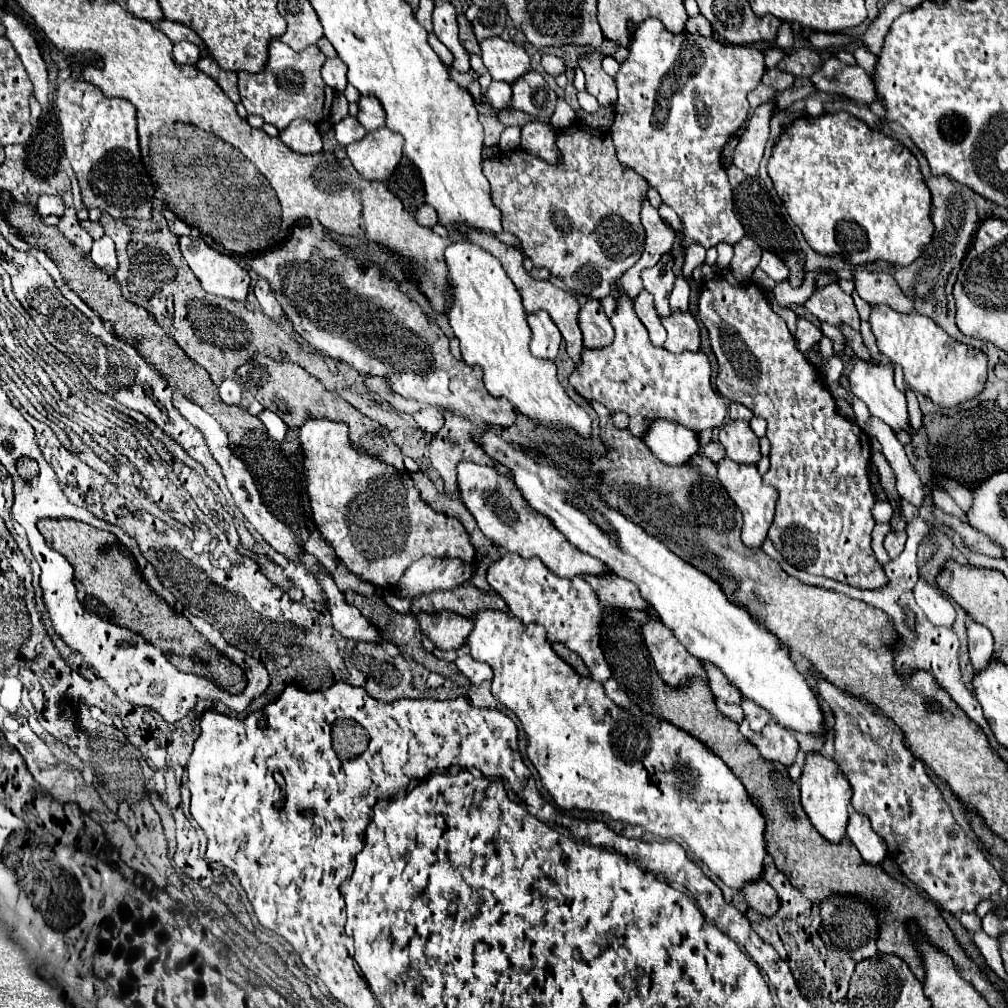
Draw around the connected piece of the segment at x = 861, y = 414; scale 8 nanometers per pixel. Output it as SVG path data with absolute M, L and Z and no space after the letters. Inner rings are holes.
M852 397L852 401L854 401L854 407L852 409L854 409L854 415L856 415L856 425L864 427L872 419L872 415L870 415L868 407L862 401L856 401L856 397Z

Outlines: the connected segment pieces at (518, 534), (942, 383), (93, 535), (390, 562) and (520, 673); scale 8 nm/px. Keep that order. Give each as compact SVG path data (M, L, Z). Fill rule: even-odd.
M460 461L456 465L456 471L458 471L458 491L464 505L474 515L480 531L496 545L502 545L524 559L540 557L544 565L548 565L548 569L558 577L606 573L606 565L602 561L596 561L594 557L576 549L572 543L568 543L568 539L560 531L552 529L552 525L548 525L548 521L540 517L540 513L532 513L532 509L524 505L524 497L516 493L516 487L512 485L506 473L470 461Z
M878 303L872 305L870 325L880 353L886 355L890 363L900 365L906 383L932 403L940 407L956 407L958 403L974 399L984 389L988 357L982 351L954 341L946 331L936 327L932 319L920 313L900 315L888 305Z
M40 521L40 533L46 537L48 545L62 553L74 567L74 581L78 587L78 599L90 613L102 613L108 621L128 627L144 635L152 645L164 643L168 661L180 671L188 671L214 681L218 687L240 693L244 689L244 671L218 649L214 649L192 625L190 621L174 611L162 597L158 597L148 583L138 573L138 563L112 533L90 527L80 521Z
M308 419L298 433L302 447L304 463L302 471L306 475L306 491L312 505L312 517L322 533L322 537L334 547L336 557L352 571L354 575L370 581L382 589L394 589L398 585L404 569L420 559L422 555L432 557L460 557L466 563L472 563L476 553L470 543L470 535L456 517L434 511L428 503L420 499L418 489L410 473L400 473L392 465L386 465L374 457L358 453L348 439L348 427L344 423L328 419Z
M492 609L476 611L474 629L466 645L474 659L492 667L494 677L490 691L504 707L516 713L524 739L528 741L528 759L558 807L604 813L612 819L640 825L664 839L680 841L732 889L742 889L748 881L762 877L766 821L750 801L742 781L700 741L640 709L616 707L608 701L600 683L580 677L554 653L544 629L532 625L524 627L524 623L510 613Z

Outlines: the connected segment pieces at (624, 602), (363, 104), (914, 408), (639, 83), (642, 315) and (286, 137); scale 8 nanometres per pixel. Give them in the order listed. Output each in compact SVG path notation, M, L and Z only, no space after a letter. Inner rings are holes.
M608 571L606 575L584 575L590 587L596 591L598 599L606 607L628 607L628 609L646 609L648 603L640 597L632 581L624 581L616 573Z
M360 95L356 117L364 125L366 131L374 131L374 129L384 127L384 109L380 107L380 101L372 95Z
M906 387L906 399L908 399L908 423L910 423L910 437L914 437L918 433L918 429L922 427L922 413L920 413L920 407L918 407L918 401L916 401L916 395L910 387Z
M646 19L644 23L638 25L638 29L634 33L634 39L632 39L630 53L620 63L620 71L616 73L618 101L616 101L616 107L614 107L614 123L610 127L610 137L614 139L618 161L620 161L620 165L624 169L632 169L640 177L644 177L650 183L650 187L654 187L660 193L662 203L666 203L668 207L672 207L678 213L678 217L682 221L682 243L680 245L684 249L690 243L698 243L698 245L704 245L706 249L710 249L710 247L716 247L720 241L740 241L740 237L744 237L744 229L742 229L740 221L736 219L736 215L732 211L732 189L730 189L728 175L726 175L724 165L722 165L722 147L726 145L726 141L730 139L730 135L734 135L736 129L746 121L746 117L750 113L750 105L746 101L746 95L760 83L764 71L766 71L766 67L764 67L764 53L762 51L758 51L754 47L726 45L726 43L720 43L718 39L714 39L714 37L704 37L700 33L694 33L694 35L690 35L688 31L670 33L662 25L660 19Z
M642 291L636 299L634 299L634 309L636 309L636 315L638 319L644 323L644 327L648 329L650 333L650 341L656 345L656 347L662 347L664 345L664 337L666 337L666 329L654 309L654 299L648 291Z
M306 119L292 121L292 125L280 131L280 139L296 153L310 155L322 151L322 137L318 133L318 127Z

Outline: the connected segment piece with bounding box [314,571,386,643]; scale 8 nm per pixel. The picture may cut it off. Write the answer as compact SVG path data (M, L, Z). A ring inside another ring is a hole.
M316 573L314 575L318 581L320 591L324 593L328 611L332 615L334 629L342 633L346 639L356 639L356 641L368 641L368 643L384 643L386 639L378 633L378 629L360 613L358 607L346 603L344 593L334 585L330 573Z

